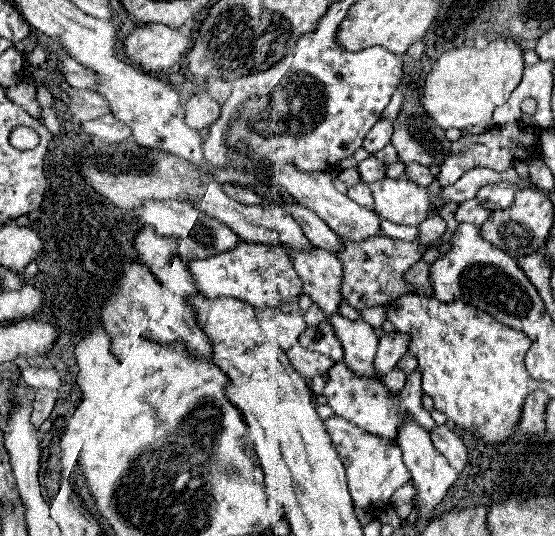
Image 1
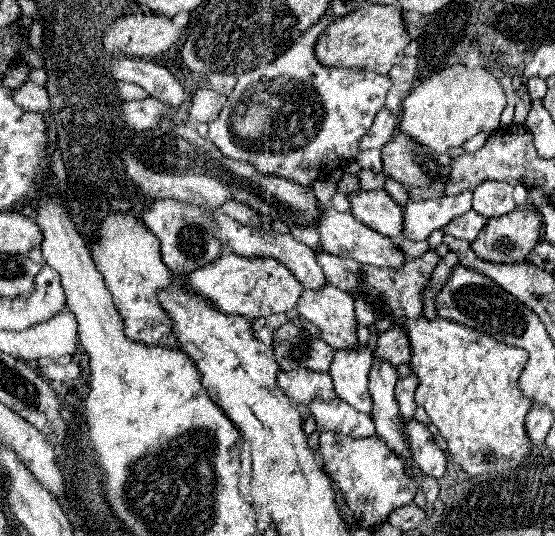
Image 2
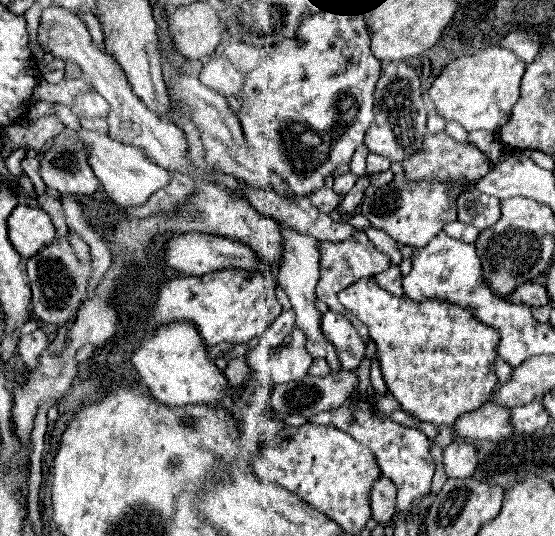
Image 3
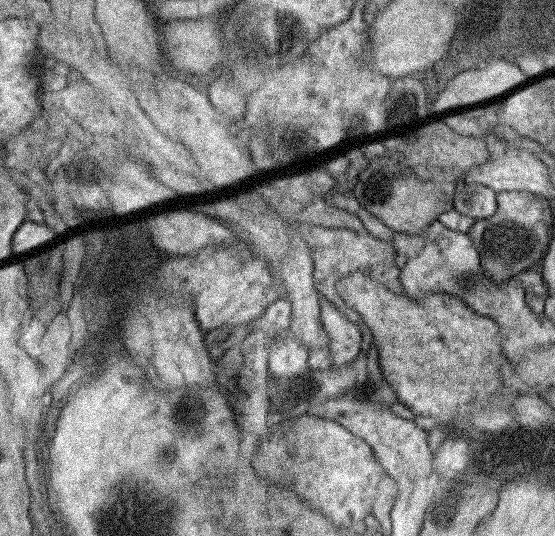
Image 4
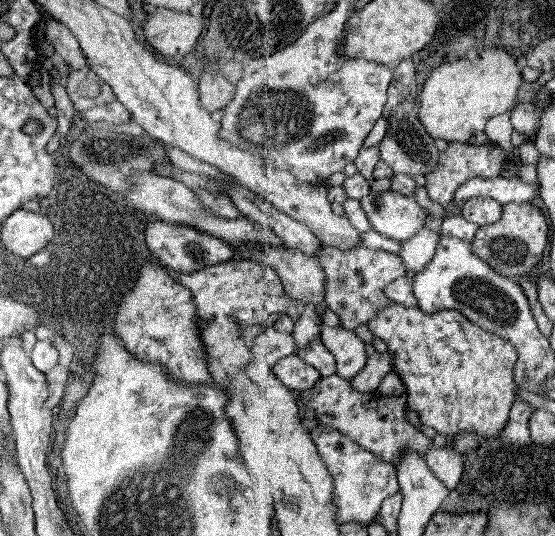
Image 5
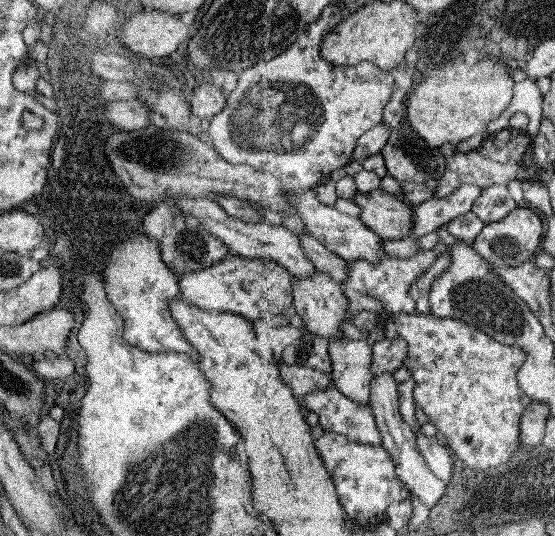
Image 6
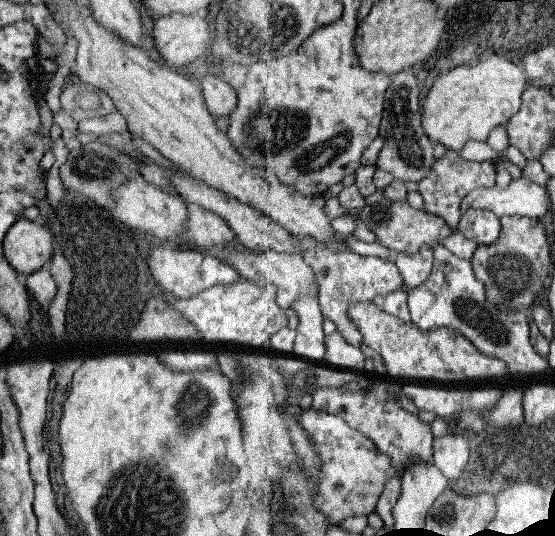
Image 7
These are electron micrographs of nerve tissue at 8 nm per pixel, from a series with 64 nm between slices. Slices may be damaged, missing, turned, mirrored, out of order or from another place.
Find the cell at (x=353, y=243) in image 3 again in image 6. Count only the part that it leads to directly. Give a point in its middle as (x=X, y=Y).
(x=381, y=287)

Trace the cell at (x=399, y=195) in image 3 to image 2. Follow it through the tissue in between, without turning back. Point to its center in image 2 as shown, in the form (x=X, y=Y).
(x=375, y=208)

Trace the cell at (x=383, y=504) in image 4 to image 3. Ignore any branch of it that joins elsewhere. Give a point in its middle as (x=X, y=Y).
(x=383, y=493)

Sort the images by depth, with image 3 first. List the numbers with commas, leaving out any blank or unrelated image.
3, 4, 7, 5, 1, 6, 2

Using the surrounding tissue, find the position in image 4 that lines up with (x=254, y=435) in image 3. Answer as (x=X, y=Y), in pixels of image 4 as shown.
(x=251, y=427)

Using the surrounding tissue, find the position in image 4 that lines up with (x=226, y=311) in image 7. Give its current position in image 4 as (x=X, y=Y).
(x=219, y=273)

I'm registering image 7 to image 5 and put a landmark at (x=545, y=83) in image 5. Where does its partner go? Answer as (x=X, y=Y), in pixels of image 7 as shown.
(x=545, y=93)

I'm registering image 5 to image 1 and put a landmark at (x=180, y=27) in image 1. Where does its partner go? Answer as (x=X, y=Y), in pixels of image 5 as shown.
(x=189, y=13)

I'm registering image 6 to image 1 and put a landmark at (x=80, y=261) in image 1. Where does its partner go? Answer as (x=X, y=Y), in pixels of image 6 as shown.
(x=89, y=247)

